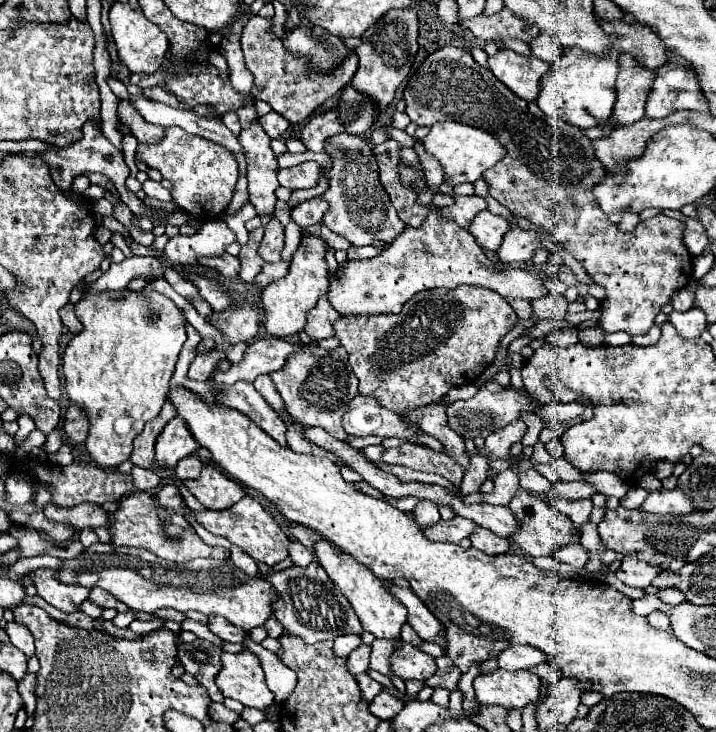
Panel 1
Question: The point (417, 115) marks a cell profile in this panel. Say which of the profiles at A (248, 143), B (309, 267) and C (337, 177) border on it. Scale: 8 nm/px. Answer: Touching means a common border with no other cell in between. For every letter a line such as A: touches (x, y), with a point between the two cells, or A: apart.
A: apart
B: apart
C: apart

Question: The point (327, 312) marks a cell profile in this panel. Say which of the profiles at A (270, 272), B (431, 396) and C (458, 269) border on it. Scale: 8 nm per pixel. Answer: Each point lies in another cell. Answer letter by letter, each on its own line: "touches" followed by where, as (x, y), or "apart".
A: apart
B: touches (332, 325)
C: touches (333, 305)

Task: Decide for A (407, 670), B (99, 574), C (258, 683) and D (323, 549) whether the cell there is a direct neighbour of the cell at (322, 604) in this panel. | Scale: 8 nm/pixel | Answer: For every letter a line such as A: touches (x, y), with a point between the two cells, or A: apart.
A: apart
B: touches (271, 590)
C: apart
D: touches (341, 592)

